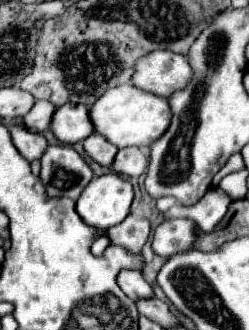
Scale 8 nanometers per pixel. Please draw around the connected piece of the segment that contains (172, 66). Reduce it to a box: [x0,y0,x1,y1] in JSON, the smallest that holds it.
[131,50,191,98]

